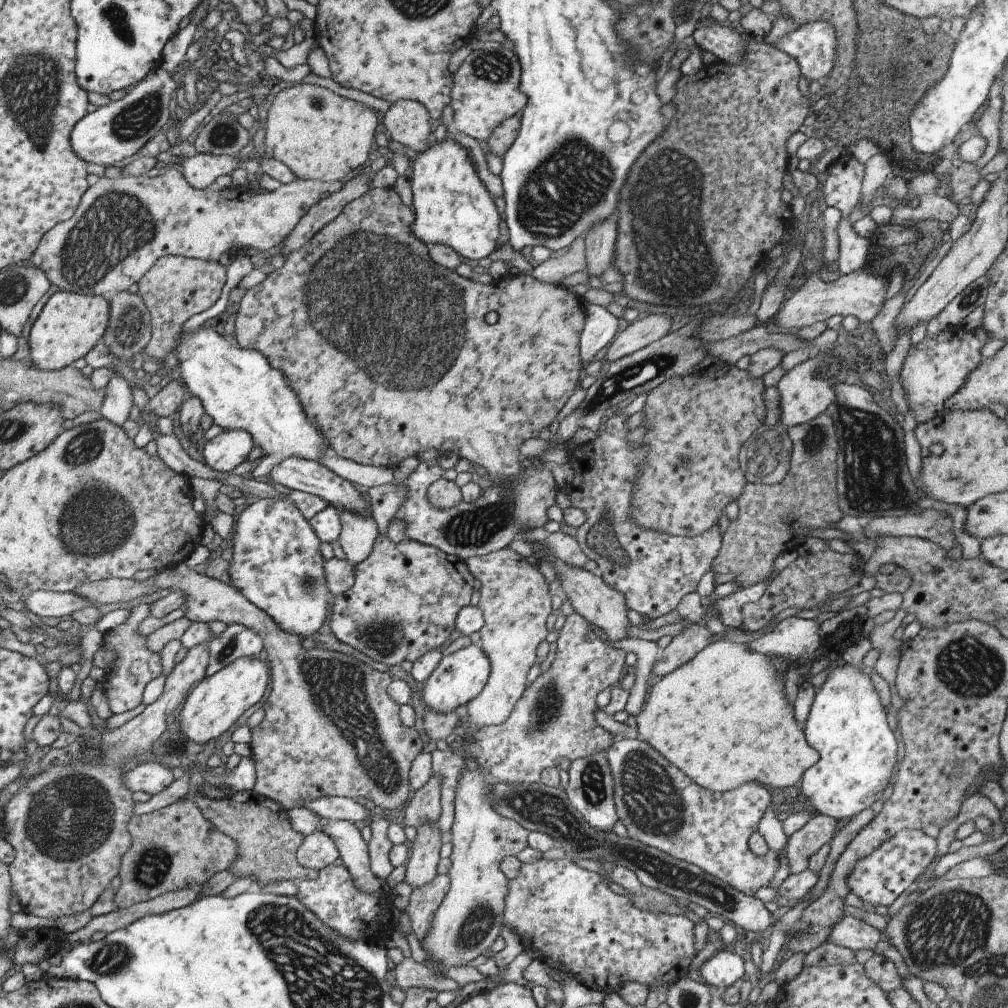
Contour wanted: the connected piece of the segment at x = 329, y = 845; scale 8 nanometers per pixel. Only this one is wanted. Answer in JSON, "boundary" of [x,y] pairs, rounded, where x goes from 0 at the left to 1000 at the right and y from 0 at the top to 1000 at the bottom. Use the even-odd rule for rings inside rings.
{"boundary":[[[318,822],[303,829],[295,843],[295,854],[301,860],[314,864],[329,858],[335,850],[336,843],[331,832]]]}

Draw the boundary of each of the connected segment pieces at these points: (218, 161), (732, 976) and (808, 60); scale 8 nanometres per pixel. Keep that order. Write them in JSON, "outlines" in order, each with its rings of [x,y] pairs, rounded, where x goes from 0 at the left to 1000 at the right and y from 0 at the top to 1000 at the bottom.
{"outlines":[[[[196,152],[190,157],[185,157],[176,164],[190,187],[202,188],[213,185],[216,175],[228,173],[236,163],[231,155],[217,155]]],[[[717,939],[707,950],[694,956],[692,966],[700,978],[719,982],[738,968],[739,956],[734,947]]],[[[805,21],[774,38],[769,47],[787,56],[795,67],[795,74],[804,81],[816,81],[828,63],[830,38],[823,23]]]]}

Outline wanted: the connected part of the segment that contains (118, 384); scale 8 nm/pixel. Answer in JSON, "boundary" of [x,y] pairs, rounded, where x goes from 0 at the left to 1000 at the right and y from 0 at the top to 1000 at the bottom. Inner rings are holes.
{"boundary":[[[112,367],[112,374],[106,381],[106,392],[103,399],[103,415],[114,424],[123,423],[131,407],[131,389],[125,377],[116,373]]]}

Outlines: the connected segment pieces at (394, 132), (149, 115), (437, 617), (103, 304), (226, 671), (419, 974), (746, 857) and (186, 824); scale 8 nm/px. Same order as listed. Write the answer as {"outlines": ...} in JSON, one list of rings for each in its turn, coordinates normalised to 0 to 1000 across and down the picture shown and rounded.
{"outlines":[[[[397,98],[390,101],[387,107],[381,112],[381,125],[383,125],[383,135],[389,138],[389,141],[397,141],[405,145],[407,149],[413,150],[414,153],[422,150],[429,142],[425,134],[429,129],[429,119],[425,110],[417,101],[409,98]]],[[[163,68],[149,70],[144,78],[129,86],[123,97],[100,107],[90,107],[70,131],[71,149],[83,161],[113,165],[123,157],[133,155],[152,135],[168,121],[169,93],[175,81]]],[[[378,531],[366,553],[351,563],[352,578],[341,589],[331,591],[325,620],[337,637],[385,660],[396,660],[400,655],[415,655],[425,646],[438,641],[452,625],[454,608],[458,602],[466,600],[470,586],[470,571],[460,556],[405,534],[392,539],[383,531]]],[[[59,289],[49,295],[32,322],[29,343],[33,360],[41,366],[60,367],[81,355],[104,332],[110,300],[99,293]]],[[[236,654],[207,672],[202,672],[188,687],[179,704],[179,726],[193,736],[195,741],[216,734],[254,696],[260,694],[266,681],[267,656]]],[[[401,949],[396,956],[391,957],[391,966],[393,966],[393,976],[401,982],[407,979],[417,979],[420,982],[431,981],[435,986],[456,980],[452,974],[432,973],[434,966],[419,955],[413,954],[409,949]]],[[[633,732],[610,733],[602,743],[602,753],[608,768],[611,806],[614,814],[621,820],[623,830],[658,843],[676,854],[693,859],[704,869],[713,871],[743,890],[748,890],[752,881],[764,879],[772,859],[777,854],[766,842],[752,848],[742,840],[742,831],[752,824],[753,815],[766,800],[766,789],[758,779],[744,775],[720,786],[707,786],[696,782],[674,762],[665,758],[642,736]]],[[[182,792],[150,807],[133,809],[127,823],[130,838],[120,853],[120,878],[114,887],[119,903],[165,886],[201,878],[214,866],[228,862],[236,849],[235,835],[205,814],[190,793]]]]}

